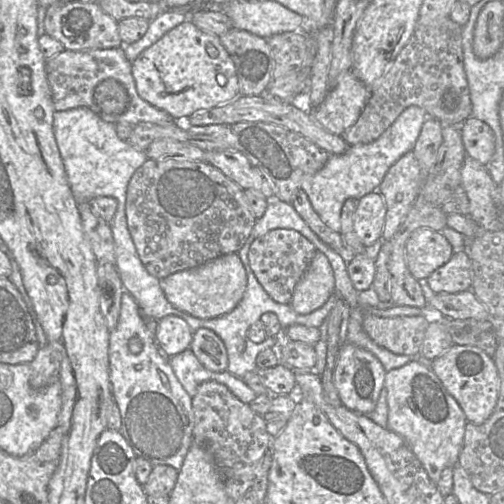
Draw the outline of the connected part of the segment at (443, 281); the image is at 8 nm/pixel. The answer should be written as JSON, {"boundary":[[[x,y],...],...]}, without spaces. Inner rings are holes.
{"boundary":[[[466,251],[454,252],[450,260],[426,280],[429,294],[459,293],[471,290],[472,263]]]}

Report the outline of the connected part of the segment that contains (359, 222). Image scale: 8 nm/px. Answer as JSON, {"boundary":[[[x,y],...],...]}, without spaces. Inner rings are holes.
{"boundary":[[[373,191],[357,200],[353,214],[354,232],[366,250],[375,250],[382,241],[386,204],[379,191]]]}

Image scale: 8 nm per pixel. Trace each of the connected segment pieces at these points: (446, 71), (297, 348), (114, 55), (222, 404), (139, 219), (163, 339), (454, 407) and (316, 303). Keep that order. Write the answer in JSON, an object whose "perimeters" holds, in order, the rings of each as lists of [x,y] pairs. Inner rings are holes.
{"perimeters":[[[[450,16],[425,27],[416,27],[395,60],[373,82],[368,101],[358,120],[342,133],[341,138],[349,146],[371,143],[380,137],[406,108],[413,105],[423,108],[428,116],[439,120],[443,125],[460,126],[471,117],[472,103],[464,69],[462,31],[463,27],[452,21]]],[[[281,328],[281,335],[278,337],[278,342],[271,348],[277,353],[278,364],[288,366],[293,371],[312,371],[316,364],[316,353],[313,346],[300,341],[293,341],[283,336],[283,330]]],[[[123,46],[111,49],[81,51],[65,49],[56,56],[46,60],[45,68],[56,111],[67,111],[74,108],[86,107],[103,121],[115,125],[127,123],[134,126],[141,122],[148,122],[166,126],[175,123],[175,119],[171,115],[152,106],[139,96],[132,76],[132,62],[126,58]]],[[[210,380],[201,383],[197,393],[192,397],[194,413],[193,443],[203,447],[211,456],[222,475],[227,495],[237,502],[253,485],[256,469],[267,449],[272,437],[266,430],[266,421],[256,414],[248,404],[237,398],[224,384]]],[[[175,158],[147,159],[133,174],[126,197],[127,226],[146,270],[158,279],[201,266],[219,256],[237,253],[255,224],[242,189],[220,170],[204,161]]],[[[176,315],[157,320],[155,339],[162,353],[170,358],[189,349],[194,331]]],[[[417,360],[386,372],[384,388],[388,404],[387,428],[403,438],[429,479],[437,485],[444,469],[458,465],[467,424],[464,412],[432,369]]],[[[317,251],[297,283],[289,305],[301,315],[323,306],[335,291],[333,269],[327,256]]]]}

